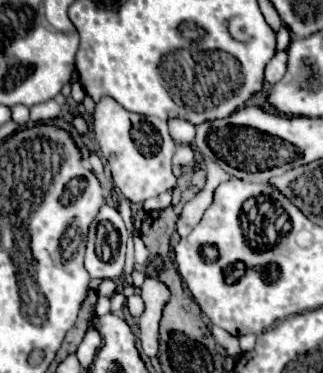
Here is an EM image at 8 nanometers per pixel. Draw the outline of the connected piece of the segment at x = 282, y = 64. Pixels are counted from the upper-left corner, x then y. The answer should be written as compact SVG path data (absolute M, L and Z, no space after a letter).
M276 52L276 56L266 66L266 82L274 84L278 82L286 72L286 52Z

